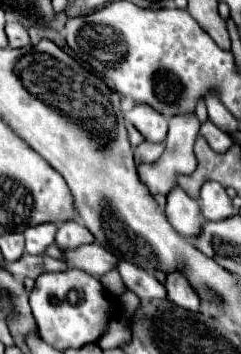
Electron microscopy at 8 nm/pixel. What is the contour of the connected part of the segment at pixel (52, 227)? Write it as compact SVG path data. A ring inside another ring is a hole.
M42 223L42 225L28 227L28 231L24 231L26 253L30 253L30 255L42 255L44 249L54 243L56 231L58 231L56 223Z

